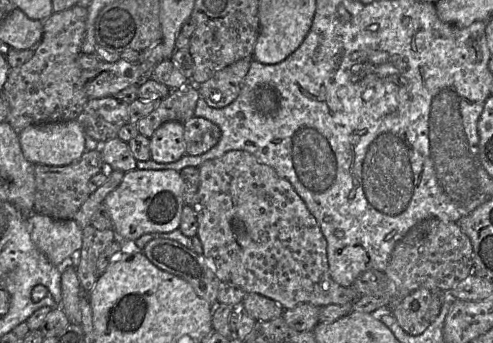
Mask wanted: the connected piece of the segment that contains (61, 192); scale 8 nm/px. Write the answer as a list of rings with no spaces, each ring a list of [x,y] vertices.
[[[99,149],[86,150],[78,161],[66,166],[35,164],[34,212],[58,220],[73,219],[91,194],[88,188],[89,180],[103,170],[105,163]]]

